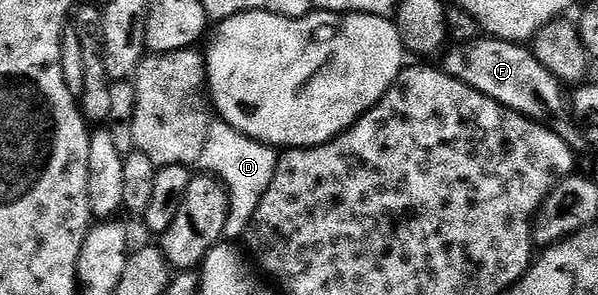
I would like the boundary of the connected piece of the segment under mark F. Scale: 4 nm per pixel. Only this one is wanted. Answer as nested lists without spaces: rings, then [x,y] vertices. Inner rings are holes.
[[[477,37],[465,43],[452,43],[449,48],[448,52],[443,52],[445,55],[442,63],[442,69],[447,75],[478,89],[478,93],[514,109],[520,115],[551,127],[568,143],[577,142],[577,128],[570,114],[569,96],[564,96],[565,88],[559,79],[542,69],[542,61],[538,61],[538,57],[534,57],[527,46],[505,39]]]

